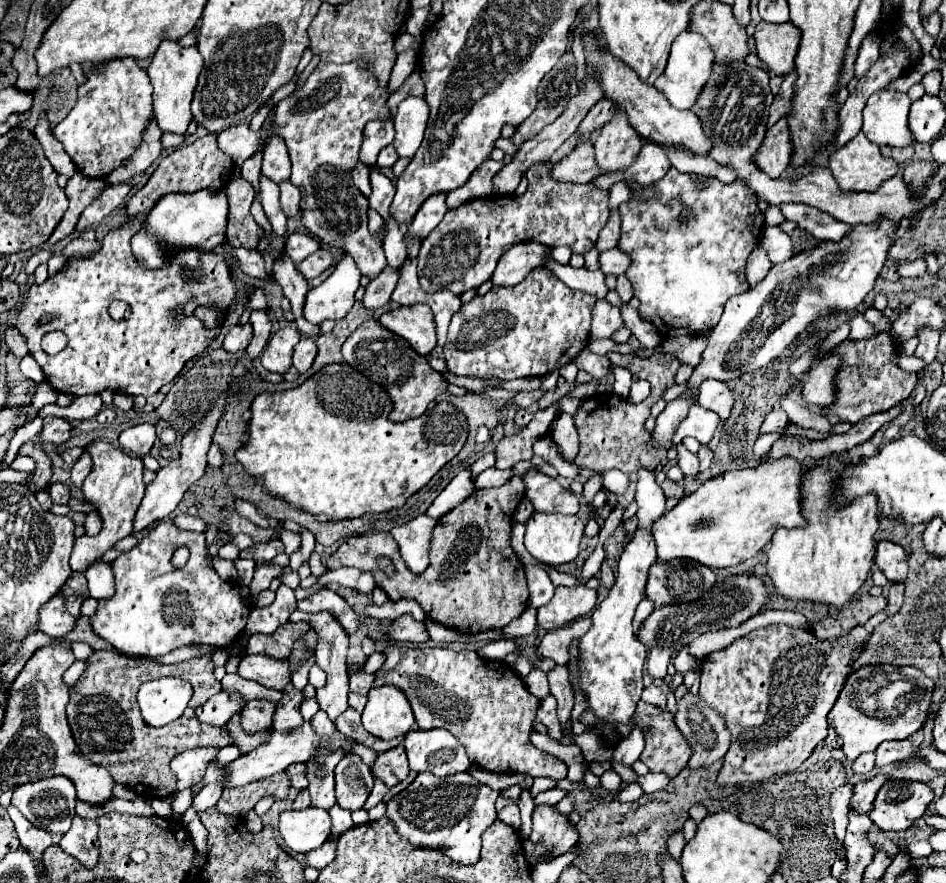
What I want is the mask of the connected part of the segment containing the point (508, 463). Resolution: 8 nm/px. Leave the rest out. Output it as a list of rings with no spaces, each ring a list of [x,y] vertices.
[[[552,406],[537,411],[537,415],[531,419],[529,425],[525,425],[519,433],[504,436],[496,446],[496,463],[498,469],[512,468],[517,461],[529,461],[533,457],[533,443],[549,433],[549,427],[556,417]]]

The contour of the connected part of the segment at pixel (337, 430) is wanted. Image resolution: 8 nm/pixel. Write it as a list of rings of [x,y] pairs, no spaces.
[[[333,363],[323,367],[323,387],[319,371],[299,387],[279,393],[259,393],[251,403],[249,439],[235,451],[235,459],[261,483],[265,493],[313,515],[351,519],[365,513],[383,513],[401,507],[407,497],[425,487],[461,451],[467,439],[467,419],[451,403],[433,403],[423,417],[403,423],[389,421],[389,411],[391,399],[381,385],[369,381],[347,363]]]

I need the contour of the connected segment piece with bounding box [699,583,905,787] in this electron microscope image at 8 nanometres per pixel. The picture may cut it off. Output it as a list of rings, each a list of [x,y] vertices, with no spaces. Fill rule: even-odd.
[[[891,583],[887,609],[877,613],[867,625],[855,627],[847,637],[823,641],[805,629],[769,625],[735,639],[729,647],[713,651],[703,659],[699,695],[725,719],[731,733],[731,747],[717,775],[721,787],[767,781],[773,775],[791,773],[813,753],[813,749],[827,737],[827,713],[851,671],[849,665],[859,657],[859,653],[851,653],[851,645],[859,643],[865,647],[875,625],[891,613],[897,613],[903,603],[903,589],[903,583]],[[787,691],[791,695],[791,711],[783,717]]]

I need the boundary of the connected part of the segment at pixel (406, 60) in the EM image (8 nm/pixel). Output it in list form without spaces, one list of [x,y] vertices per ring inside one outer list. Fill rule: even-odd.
[[[405,51],[405,53],[401,55],[401,59],[397,59],[397,63],[395,63],[395,67],[393,67],[391,81],[389,81],[389,91],[391,91],[391,93],[397,91],[397,89],[403,85],[403,81],[411,75],[411,71],[413,71],[413,67],[415,67],[415,61],[417,61],[415,51]]]

